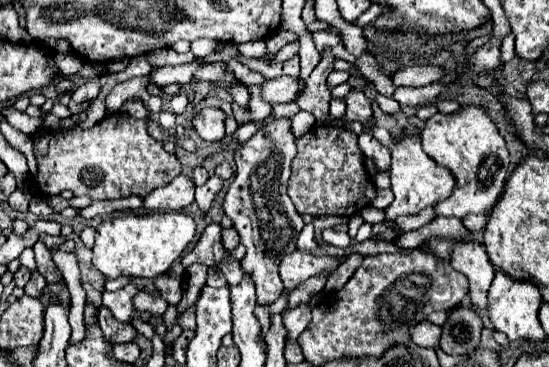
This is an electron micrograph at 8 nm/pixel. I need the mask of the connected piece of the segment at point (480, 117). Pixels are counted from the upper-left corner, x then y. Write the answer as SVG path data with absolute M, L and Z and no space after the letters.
M468 106L454 114L434 114L422 130L422 148L438 166L450 170L456 180L452 196L434 204L438 216L466 218L468 214L486 214L498 202L510 160L504 138L484 110Z

